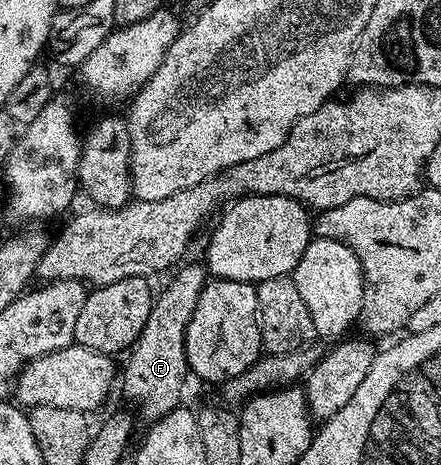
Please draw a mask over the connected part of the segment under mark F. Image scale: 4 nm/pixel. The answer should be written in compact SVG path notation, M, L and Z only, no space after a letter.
M202 264L187 265L160 293L158 290L151 303L149 319L145 319L139 340L130 350L127 370L121 373L121 389L123 385L124 395L139 401L139 409L148 417L148 422L158 421L180 404L183 384L189 378L185 331L189 319L193 319L193 307L197 307L197 299L208 280L209 274Z

